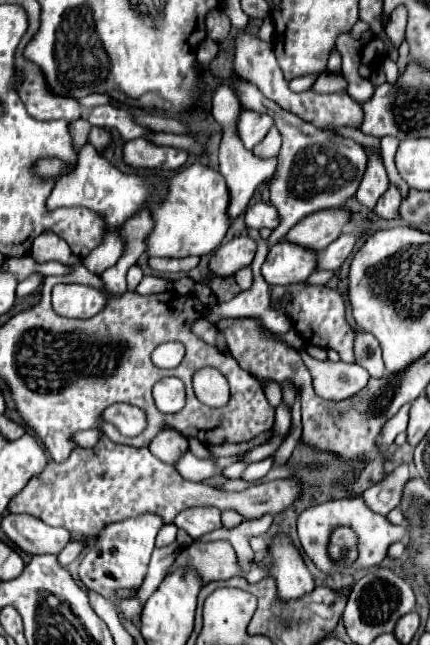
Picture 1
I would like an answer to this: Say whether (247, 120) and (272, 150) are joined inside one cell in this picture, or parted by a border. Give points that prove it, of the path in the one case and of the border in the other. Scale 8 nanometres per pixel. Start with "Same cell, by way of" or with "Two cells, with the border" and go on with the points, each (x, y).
Two cells, with the border (252, 150), (258, 144), (261, 144), (261, 141), (267, 136), (269, 129), (274, 128)

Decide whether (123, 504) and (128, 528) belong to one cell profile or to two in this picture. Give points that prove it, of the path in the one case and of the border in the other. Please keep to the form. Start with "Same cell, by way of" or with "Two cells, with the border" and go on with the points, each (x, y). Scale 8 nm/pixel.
Two cells, with the border (91, 541), (107, 525), (123, 519), (137, 518), (146, 512), (160, 515), (163, 518), (164, 524)

